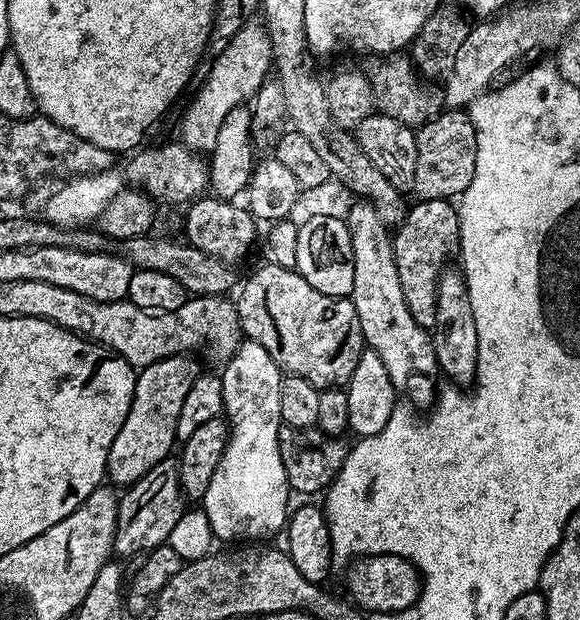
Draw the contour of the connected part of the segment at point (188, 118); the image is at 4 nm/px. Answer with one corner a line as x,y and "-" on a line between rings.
251,20
233,37
228,48
213,61
214,66
206,82
182,120
181,141
197,152
208,152
215,146
217,133
232,108
251,101
269,79
274,66
270,36
259,21

